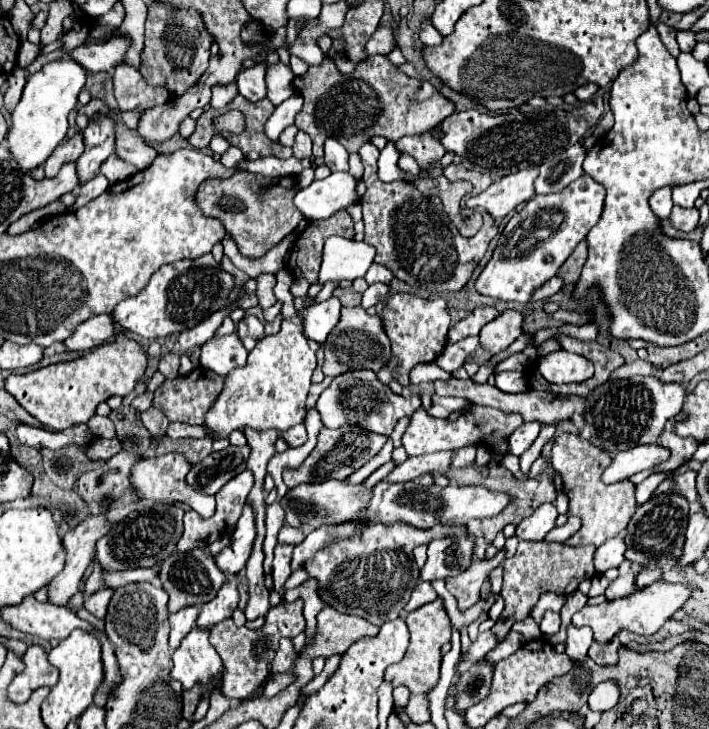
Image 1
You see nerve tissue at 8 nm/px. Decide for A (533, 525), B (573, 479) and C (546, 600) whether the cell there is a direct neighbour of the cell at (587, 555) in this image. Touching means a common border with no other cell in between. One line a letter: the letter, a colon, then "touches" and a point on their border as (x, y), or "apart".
A: touches (531, 540)
B: touches (579, 545)
C: touches (541, 594)

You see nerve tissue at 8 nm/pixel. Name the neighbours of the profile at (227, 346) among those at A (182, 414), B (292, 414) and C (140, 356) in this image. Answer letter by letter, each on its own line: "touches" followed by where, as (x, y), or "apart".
A: touches (212, 371)
B: touches (239, 367)
C: apart

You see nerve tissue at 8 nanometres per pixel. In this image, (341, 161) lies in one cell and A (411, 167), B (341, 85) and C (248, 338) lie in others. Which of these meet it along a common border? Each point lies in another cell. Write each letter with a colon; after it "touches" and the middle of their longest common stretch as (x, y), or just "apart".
A: apart
B: touches (337, 141)
C: apart

